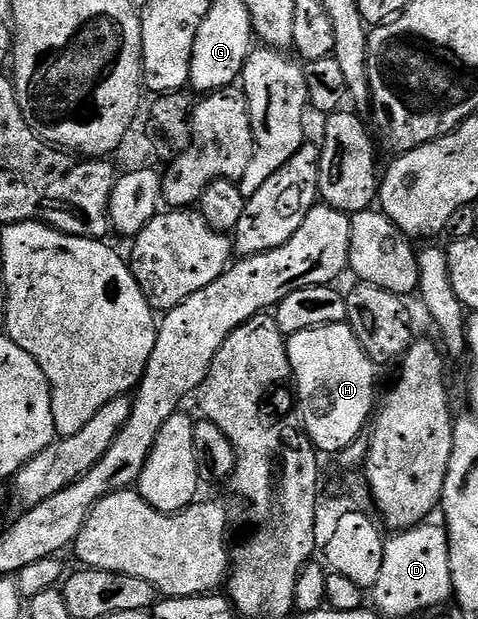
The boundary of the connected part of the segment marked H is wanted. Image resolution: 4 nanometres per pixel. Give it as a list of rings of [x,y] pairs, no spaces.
[[[345,323],[289,334],[286,350],[292,385],[298,388],[297,408],[310,441],[319,454],[341,454],[343,449],[363,436],[362,428],[371,424],[376,409],[374,362]]]

